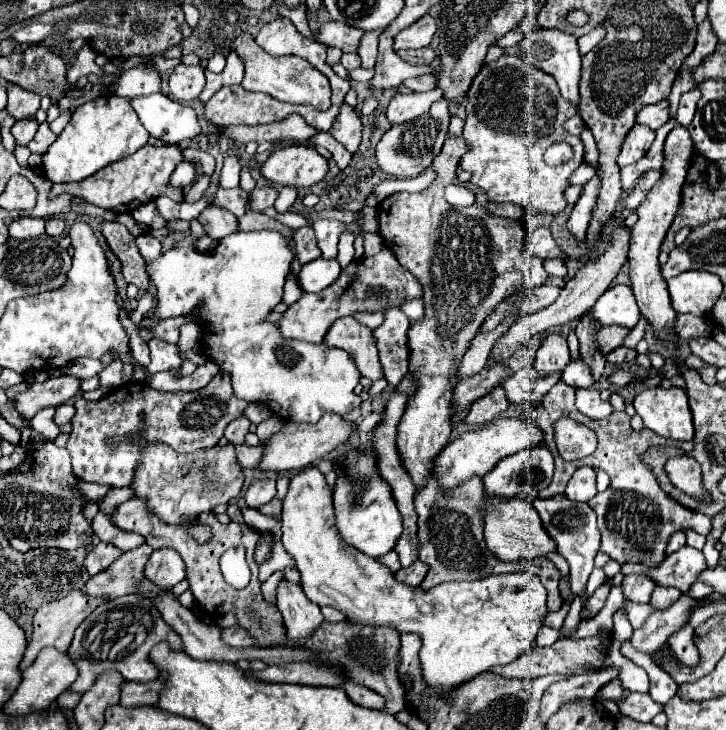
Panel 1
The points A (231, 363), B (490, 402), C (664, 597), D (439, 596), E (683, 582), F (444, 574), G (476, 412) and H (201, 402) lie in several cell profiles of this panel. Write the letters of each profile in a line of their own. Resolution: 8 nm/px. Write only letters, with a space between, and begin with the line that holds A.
A
B G
C
D
E
F
H

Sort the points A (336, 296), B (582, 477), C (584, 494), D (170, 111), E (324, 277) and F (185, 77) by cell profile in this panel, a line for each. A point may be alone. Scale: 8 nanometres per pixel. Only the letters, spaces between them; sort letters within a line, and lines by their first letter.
A
B C
D
E
F

